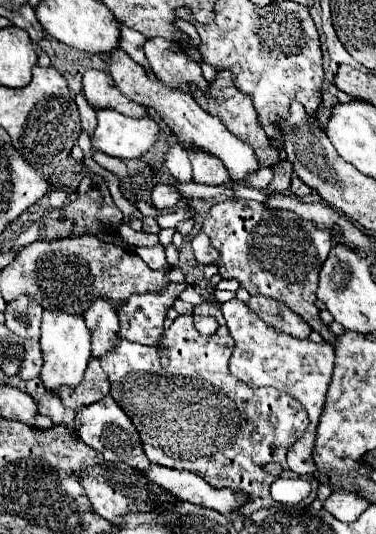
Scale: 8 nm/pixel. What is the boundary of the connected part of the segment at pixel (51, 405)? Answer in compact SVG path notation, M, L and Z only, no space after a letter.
M39 376L25 382L25 392L35 400L39 414L49 416L53 420L53 424L63 422L63 424L67 424L69 430L75 430L73 428L75 412L71 408L63 406L63 402L59 398L59 392L47 392L47 388L43 388L43 380L39 380Z

